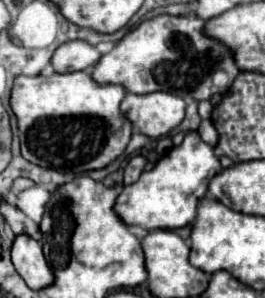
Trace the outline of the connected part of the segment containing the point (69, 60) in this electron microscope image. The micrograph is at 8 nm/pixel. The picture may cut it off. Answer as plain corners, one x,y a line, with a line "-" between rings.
68,41
60,45
52,55
52,67
56,73
72,73
90,69
102,55
96,51
94,45
86,41

